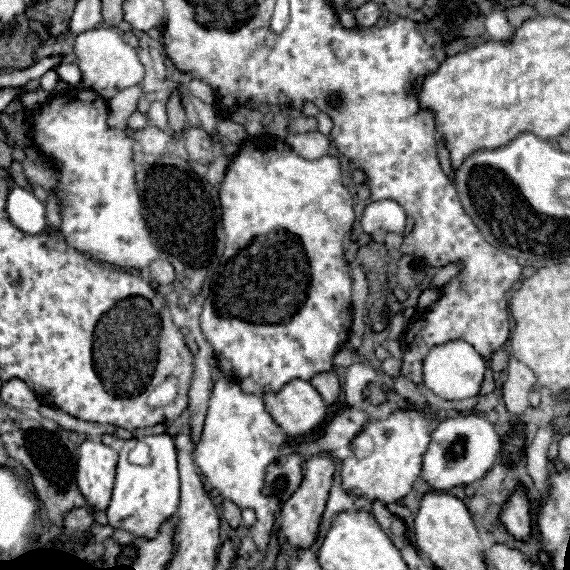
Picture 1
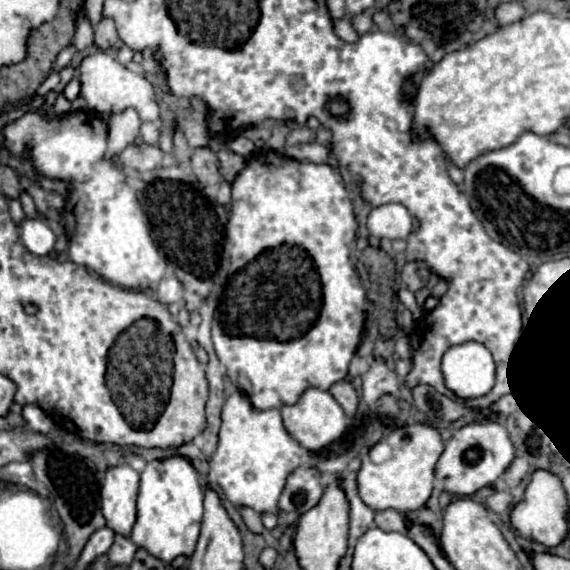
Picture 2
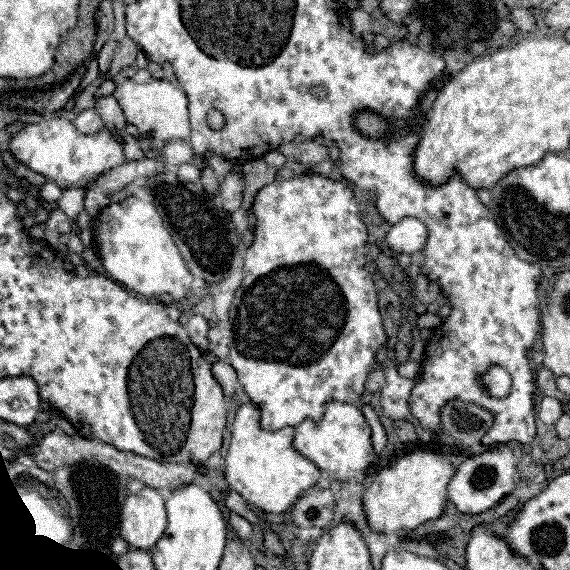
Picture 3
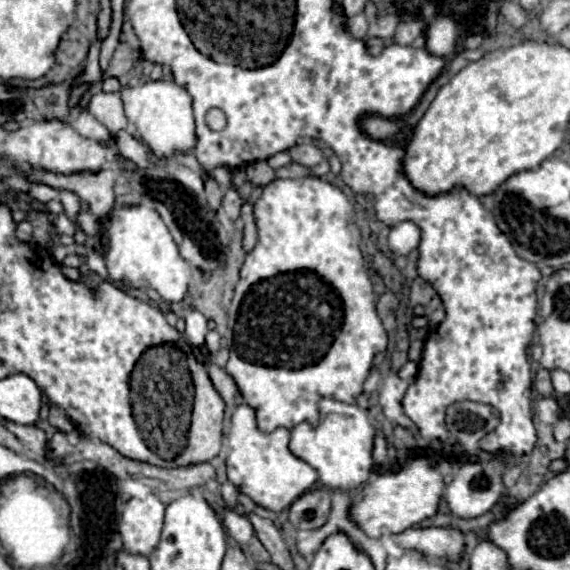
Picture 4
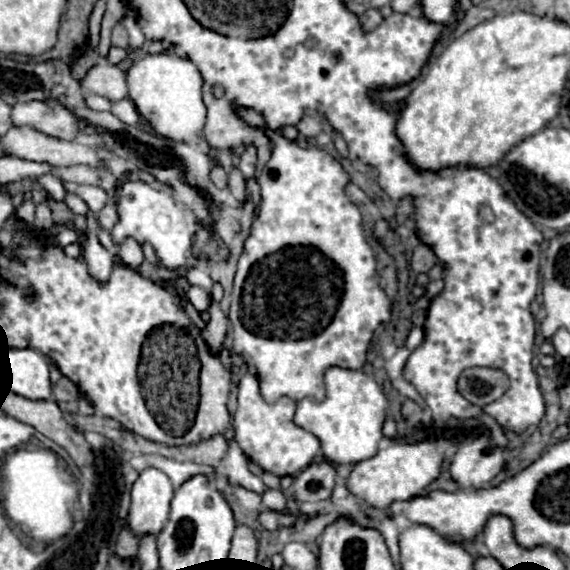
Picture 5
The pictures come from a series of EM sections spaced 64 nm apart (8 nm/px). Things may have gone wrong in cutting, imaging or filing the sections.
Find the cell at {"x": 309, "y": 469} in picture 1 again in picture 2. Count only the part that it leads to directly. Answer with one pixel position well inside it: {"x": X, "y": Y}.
{"x": 321, "y": 539}

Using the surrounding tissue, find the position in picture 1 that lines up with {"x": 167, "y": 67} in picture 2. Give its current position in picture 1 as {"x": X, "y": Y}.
{"x": 168, "y": 52}

